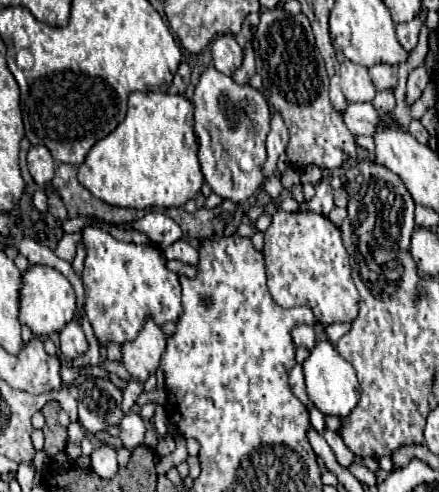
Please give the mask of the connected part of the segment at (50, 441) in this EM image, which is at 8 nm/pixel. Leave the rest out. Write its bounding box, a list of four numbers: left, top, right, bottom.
[42,401,68,459]

